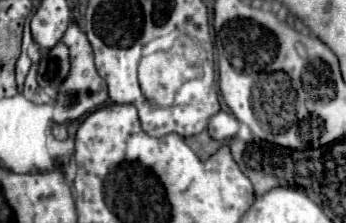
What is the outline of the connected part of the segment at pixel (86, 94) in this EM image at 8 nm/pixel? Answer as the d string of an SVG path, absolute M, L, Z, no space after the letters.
M70 21L62 43L68 45L70 49L70 73L68 77L60 83L58 93L56 93L56 109L54 109L54 121L56 123L70 123L70 121L78 121L84 113L90 113L102 105L108 103L108 89L104 79L98 75L96 67L94 67L94 55L92 55L92 47L88 43L86 33L80 29L78 21Z

